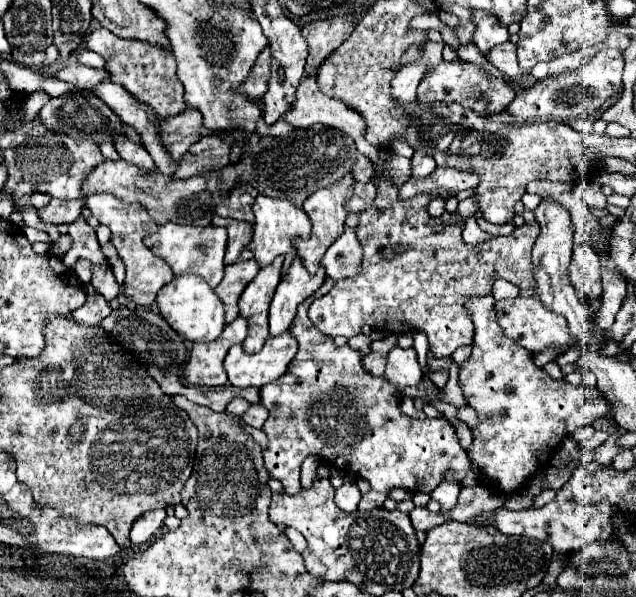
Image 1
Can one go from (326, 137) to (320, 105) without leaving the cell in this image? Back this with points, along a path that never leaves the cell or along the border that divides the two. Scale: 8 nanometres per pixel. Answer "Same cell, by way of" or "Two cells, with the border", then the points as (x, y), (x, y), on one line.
Two cells, with the border (295, 129), (309, 128), (314, 124), (323, 124), (337, 128), (350, 136), (356, 143), (358, 152), (367, 156), (376, 167)

